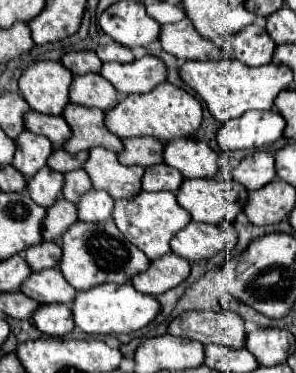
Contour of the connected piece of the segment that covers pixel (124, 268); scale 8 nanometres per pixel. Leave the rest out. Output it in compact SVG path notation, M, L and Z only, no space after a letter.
M113 219L103 223L79 221L63 235L63 257L59 267L65 279L77 291L87 291L101 283L117 283L117 285L129 283L135 275L147 271L149 263L151 261L147 259L147 255L123 237Z

